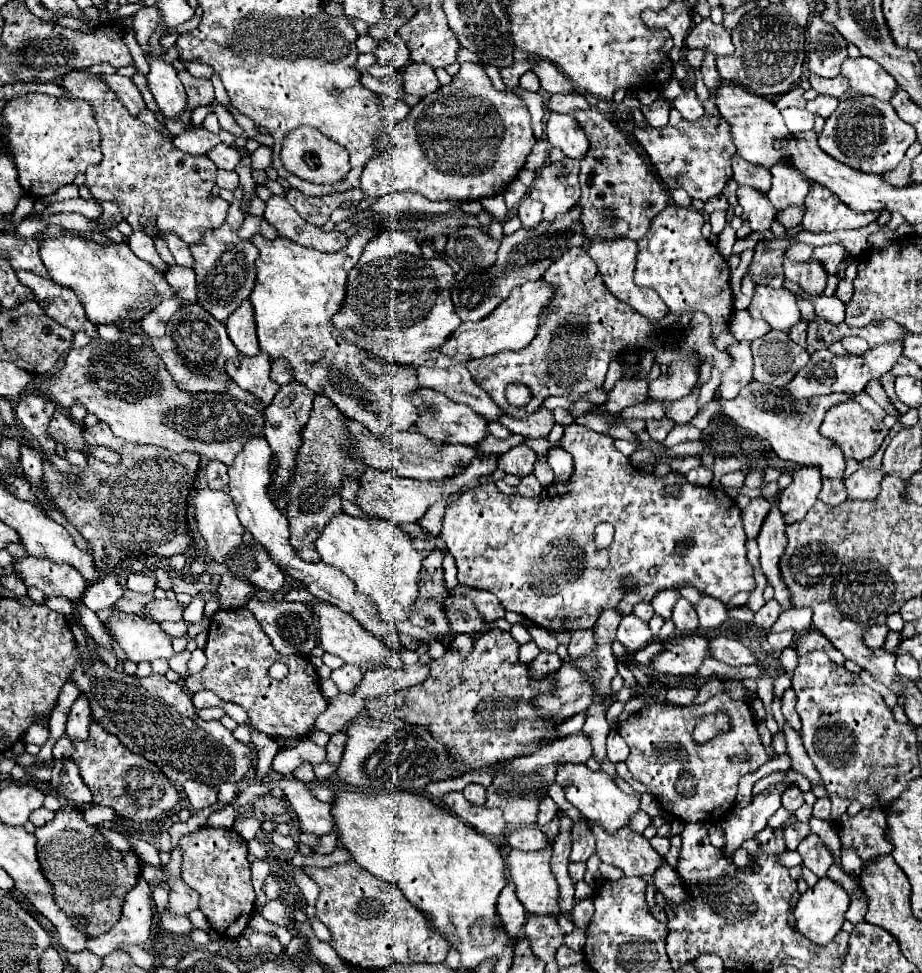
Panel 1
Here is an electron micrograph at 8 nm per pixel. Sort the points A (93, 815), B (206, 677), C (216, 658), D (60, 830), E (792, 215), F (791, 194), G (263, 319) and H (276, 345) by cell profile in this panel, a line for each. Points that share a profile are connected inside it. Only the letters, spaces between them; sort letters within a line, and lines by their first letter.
A
B C
D
E
F
G H

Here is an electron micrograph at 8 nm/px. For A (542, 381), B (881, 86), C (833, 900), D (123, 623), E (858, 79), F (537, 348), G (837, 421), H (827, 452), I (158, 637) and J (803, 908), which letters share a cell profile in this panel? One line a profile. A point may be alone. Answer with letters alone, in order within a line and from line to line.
A F
B E
C J
D I
G
H

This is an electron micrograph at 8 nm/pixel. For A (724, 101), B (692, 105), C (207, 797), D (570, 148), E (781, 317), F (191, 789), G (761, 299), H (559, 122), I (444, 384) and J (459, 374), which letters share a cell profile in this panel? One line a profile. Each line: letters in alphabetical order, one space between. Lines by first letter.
A
B
C F
D H
E G
I J

